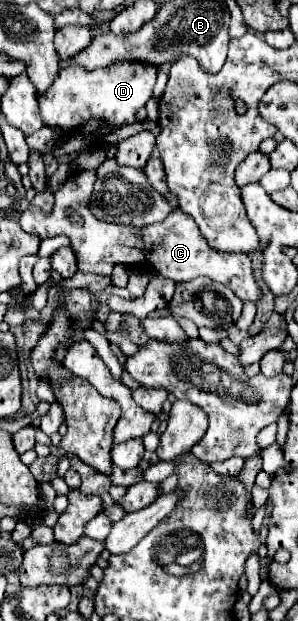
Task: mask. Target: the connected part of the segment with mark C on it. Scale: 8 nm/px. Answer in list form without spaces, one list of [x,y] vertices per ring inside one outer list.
[[[82,170],[82,172],[72,172],[70,178],[58,188],[56,192],[56,204],[52,208],[52,212],[44,212],[36,206],[30,206],[28,210],[22,212],[20,216],[20,226],[24,232],[28,234],[36,234],[40,240],[50,238],[50,236],[58,236],[64,234],[70,238],[70,244],[76,252],[78,258],[78,270],[80,272],[94,272],[94,274],[102,274],[102,276],[110,276],[114,266],[122,264],[130,270],[144,270],[148,274],[156,272],[164,278],[174,280],[176,284],[180,282],[188,282],[194,280],[198,276],[206,276],[210,280],[216,280],[224,286],[228,286],[240,300],[258,300],[260,298],[260,288],[256,284],[256,280],[252,278],[252,264],[248,254],[234,254],[234,252],[220,252],[216,248],[212,248],[204,236],[200,236],[200,230],[196,228],[196,222],[192,222],[186,214],[182,214],[179,208],[169,214],[164,222],[149,225],[143,228],[130,228],[130,226],[122,226],[122,224],[110,224],[110,222],[102,222],[98,220],[92,210],[90,210],[90,200],[92,200],[92,186],[96,184],[96,170]]]

